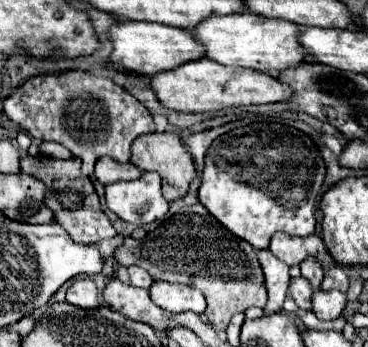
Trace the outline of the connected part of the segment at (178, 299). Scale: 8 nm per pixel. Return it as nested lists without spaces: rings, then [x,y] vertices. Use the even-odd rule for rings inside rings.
[[[155,281],[149,289],[151,299],[155,305],[161,305],[169,313],[181,313],[181,311],[193,311],[197,315],[203,315],[205,311],[205,297],[201,291],[189,287],[189,285],[175,285],[165,281]]]

